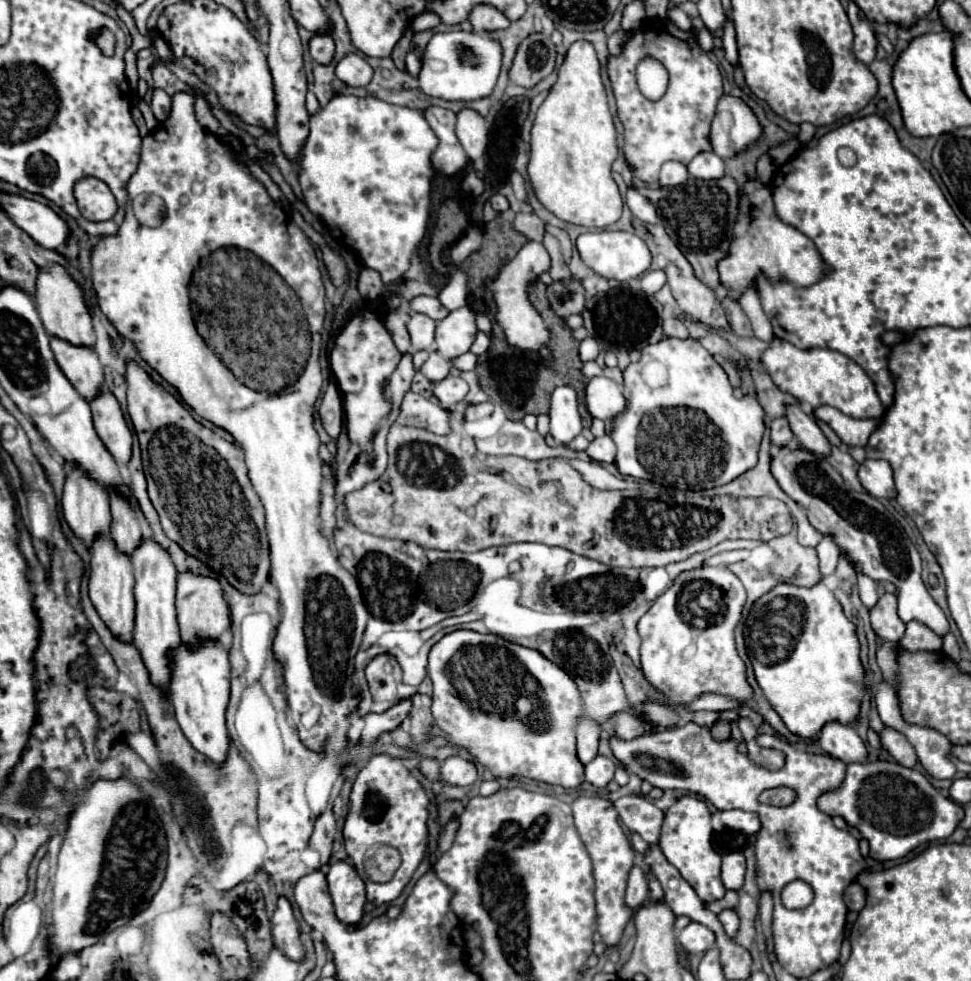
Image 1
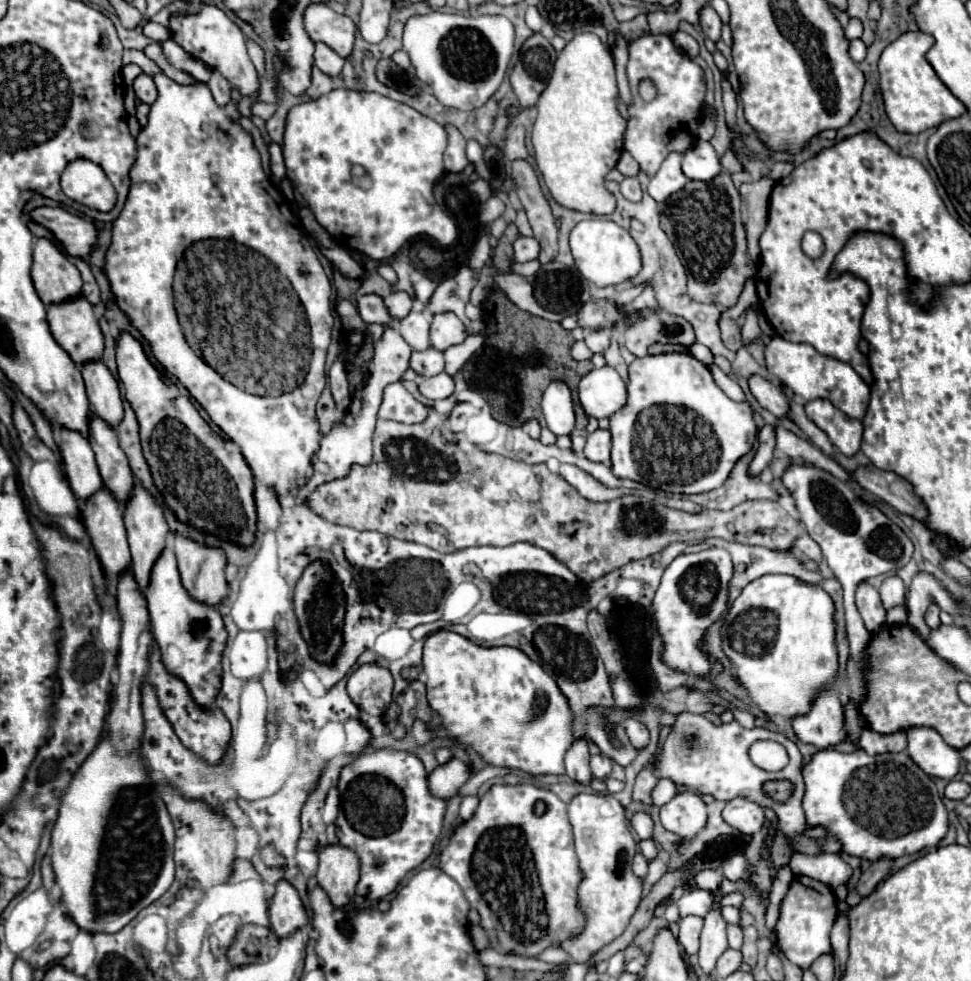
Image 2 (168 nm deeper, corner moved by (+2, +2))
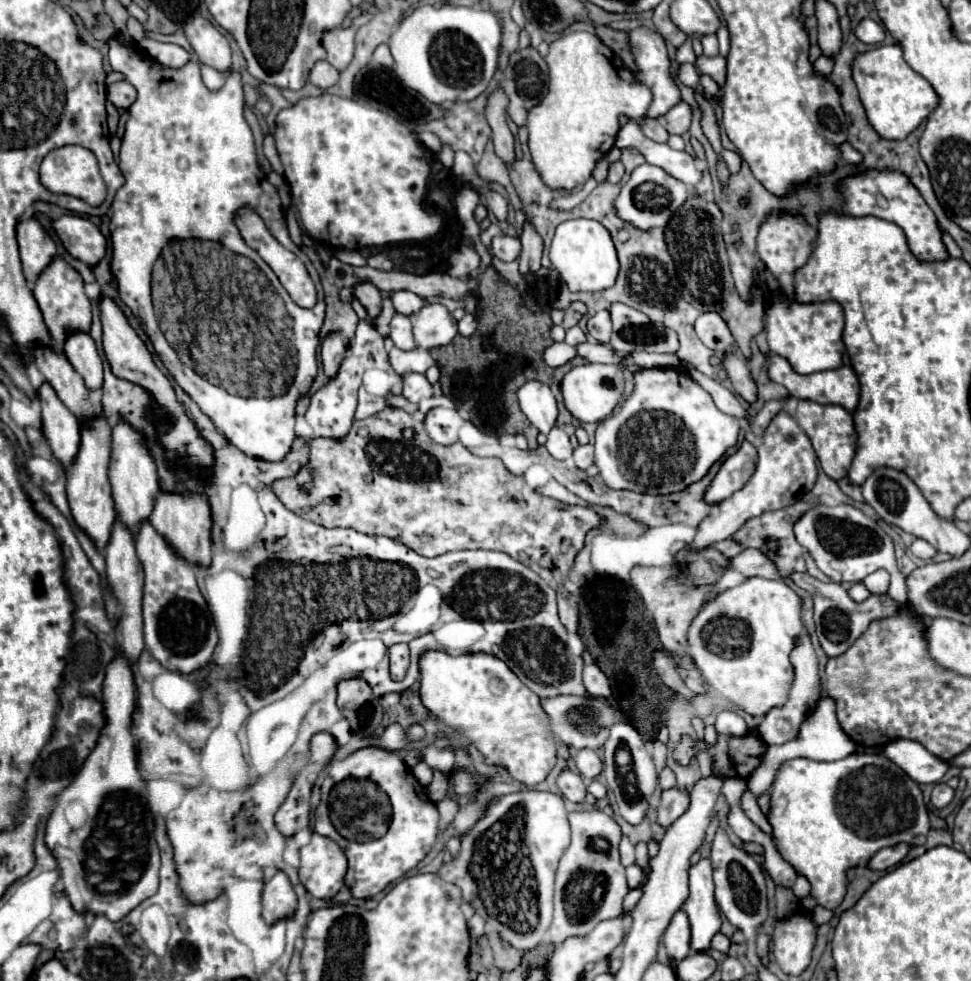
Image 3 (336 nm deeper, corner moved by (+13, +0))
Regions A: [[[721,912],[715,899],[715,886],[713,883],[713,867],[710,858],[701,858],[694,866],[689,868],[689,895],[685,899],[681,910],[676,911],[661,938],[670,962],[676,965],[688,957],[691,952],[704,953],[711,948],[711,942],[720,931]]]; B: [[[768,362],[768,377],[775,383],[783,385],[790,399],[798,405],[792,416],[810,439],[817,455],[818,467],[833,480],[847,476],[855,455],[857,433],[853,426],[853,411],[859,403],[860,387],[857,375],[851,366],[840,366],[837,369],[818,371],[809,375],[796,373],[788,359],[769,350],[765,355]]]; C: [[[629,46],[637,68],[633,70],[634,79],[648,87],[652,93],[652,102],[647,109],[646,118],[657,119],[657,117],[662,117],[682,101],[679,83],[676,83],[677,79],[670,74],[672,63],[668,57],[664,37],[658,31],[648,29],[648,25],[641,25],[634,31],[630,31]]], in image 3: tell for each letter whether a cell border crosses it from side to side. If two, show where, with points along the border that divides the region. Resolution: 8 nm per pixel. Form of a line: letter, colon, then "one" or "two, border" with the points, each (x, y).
A: two, border (680, 910), (688, 919), (690, 930), (689, 947), (691, 951)
B: two, border (795, 401), (797, 399), (807, 399), (821, 404), (839, 404), (852, 414)
C: one

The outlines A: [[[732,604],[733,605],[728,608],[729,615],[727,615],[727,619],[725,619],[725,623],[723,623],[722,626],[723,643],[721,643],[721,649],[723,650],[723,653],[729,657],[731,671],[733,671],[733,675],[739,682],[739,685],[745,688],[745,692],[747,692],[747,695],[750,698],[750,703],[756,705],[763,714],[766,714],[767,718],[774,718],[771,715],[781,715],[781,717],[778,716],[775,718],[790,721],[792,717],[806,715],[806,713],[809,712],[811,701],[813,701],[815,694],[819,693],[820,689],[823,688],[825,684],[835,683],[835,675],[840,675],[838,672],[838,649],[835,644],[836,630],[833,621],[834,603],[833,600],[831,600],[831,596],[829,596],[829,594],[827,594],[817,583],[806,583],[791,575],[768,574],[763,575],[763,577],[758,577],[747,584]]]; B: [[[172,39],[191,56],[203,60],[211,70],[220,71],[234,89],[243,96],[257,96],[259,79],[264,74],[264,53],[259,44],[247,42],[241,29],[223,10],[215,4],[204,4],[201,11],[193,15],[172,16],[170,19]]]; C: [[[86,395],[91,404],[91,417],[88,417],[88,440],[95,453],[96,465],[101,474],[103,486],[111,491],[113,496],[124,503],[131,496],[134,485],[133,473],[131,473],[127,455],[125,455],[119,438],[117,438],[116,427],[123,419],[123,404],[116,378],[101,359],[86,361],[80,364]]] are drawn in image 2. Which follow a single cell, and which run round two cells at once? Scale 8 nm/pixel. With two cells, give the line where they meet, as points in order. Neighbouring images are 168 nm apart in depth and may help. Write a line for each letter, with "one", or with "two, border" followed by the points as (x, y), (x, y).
A: one
B: two, border (247, 42), (247, 53), (259, 77)
C: two, border (92, 412), (98, 414), (115, 429)

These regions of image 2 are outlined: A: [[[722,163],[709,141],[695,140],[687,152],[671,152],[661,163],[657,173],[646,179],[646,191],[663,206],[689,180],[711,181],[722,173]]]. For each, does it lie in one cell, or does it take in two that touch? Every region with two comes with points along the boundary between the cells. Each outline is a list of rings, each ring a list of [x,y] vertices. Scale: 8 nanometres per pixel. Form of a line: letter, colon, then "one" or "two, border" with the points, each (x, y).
A: two, border (683, 154), (681, 157), (681, 169), (690, 179)

